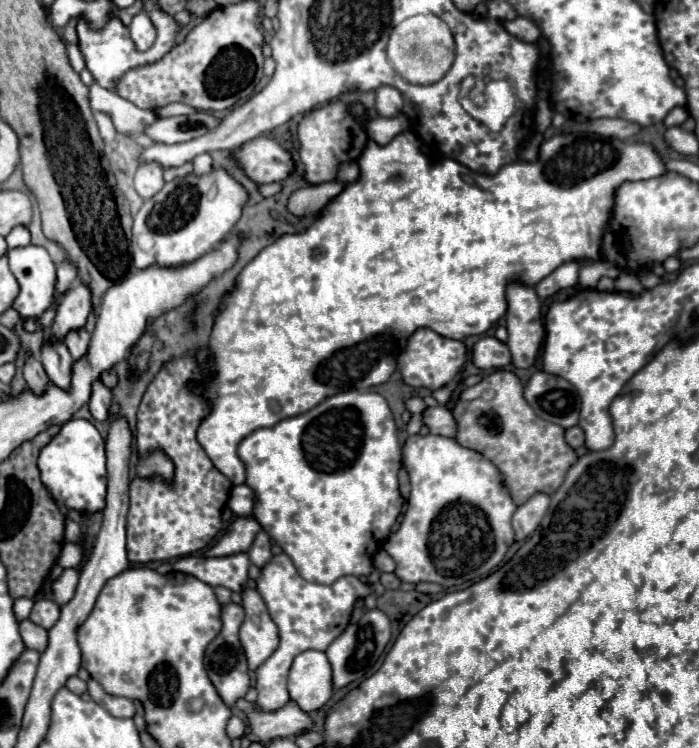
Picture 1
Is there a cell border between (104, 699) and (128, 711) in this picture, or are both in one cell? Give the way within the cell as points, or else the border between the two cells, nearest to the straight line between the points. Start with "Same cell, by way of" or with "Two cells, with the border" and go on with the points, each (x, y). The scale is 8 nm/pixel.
Same cell, by way of (116, 710)

